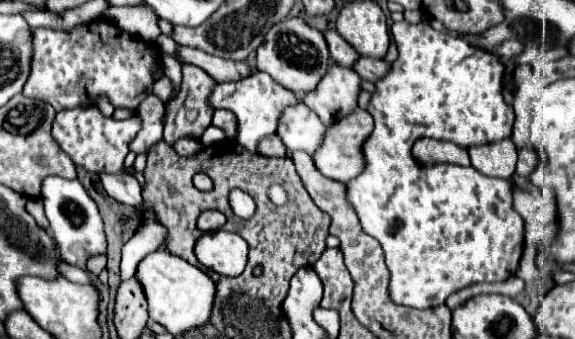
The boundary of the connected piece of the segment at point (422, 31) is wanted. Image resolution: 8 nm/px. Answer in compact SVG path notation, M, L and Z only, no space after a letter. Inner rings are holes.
M400 21L390 27L390 33L398 47L398 57L390 73L374 83L376 91L368 103L368 113L374 117L374 131L362 145L364 171L346 183L346 199L356 211L362 229L378 239L384 249L386 267L390 271L390 299L396 305L428 309L442 305L450 293L472 283L492 283L512 277L524 249L524 221L512 207L509 180L486 177L472 167L418 165L410 147L422 137L458 139L458 145L464 149L506 139L512 133L514 109L504 101L504 65L494 53L474 47L464 39L434 31L430 25L422 23L410 25ZM466 85L498 85L498 103L484 103L484 91L480 87L466 89Z

